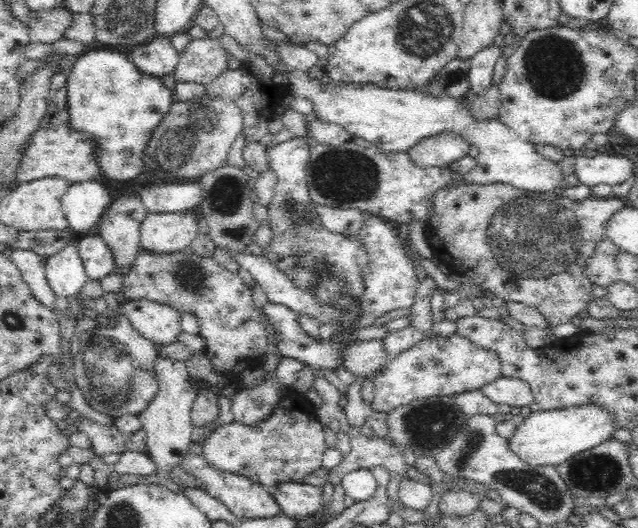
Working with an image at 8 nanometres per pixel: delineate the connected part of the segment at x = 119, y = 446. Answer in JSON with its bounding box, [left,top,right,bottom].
[75,418,125,458]

